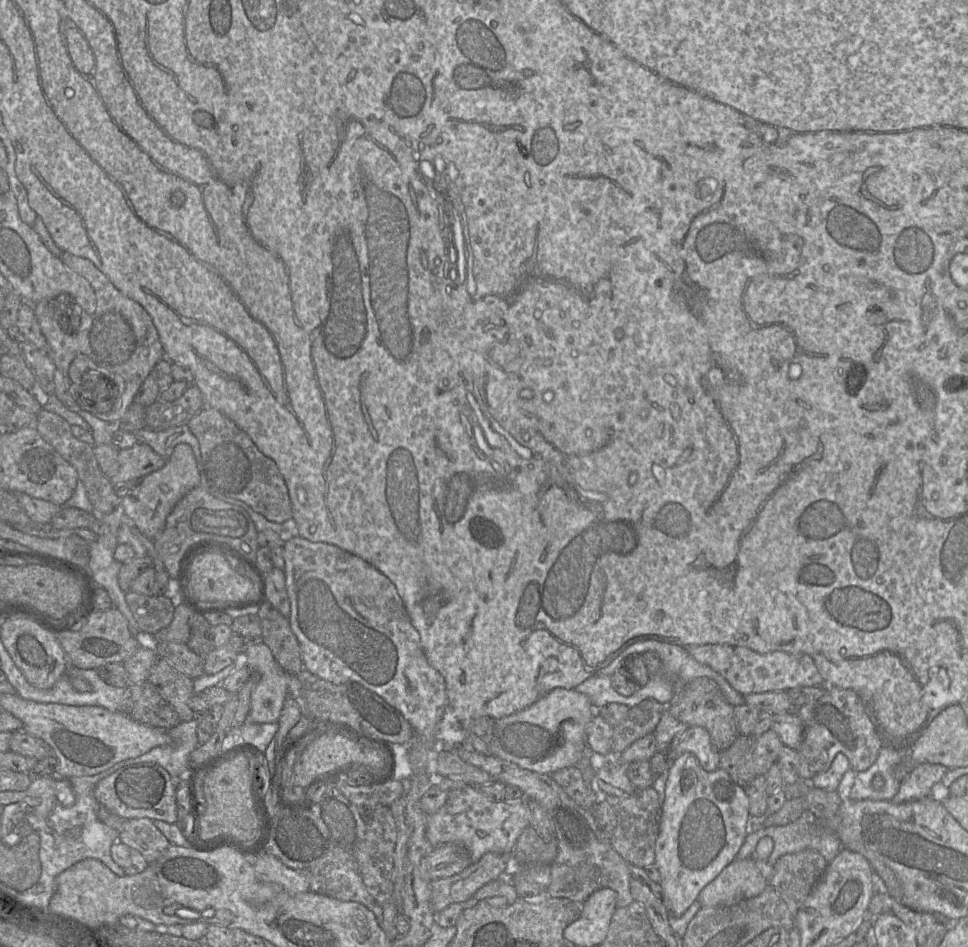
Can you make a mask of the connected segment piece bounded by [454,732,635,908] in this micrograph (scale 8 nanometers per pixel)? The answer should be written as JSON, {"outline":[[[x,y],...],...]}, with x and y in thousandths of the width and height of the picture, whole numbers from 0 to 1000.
{"outline":[[[481,773],[481,782],[477,788],[469,791],[469,794],[480,805],[501,814],[510,825],[517,825],[522,829],[530,829],[535,831],[544,845],[555,847],[567,860],[573,876],[573,884],[576,889],[576,901],[573,908],[568,913],[569,932],[565,938],[565,942],[570,948],[584,948],[592,952],[601,955],[614,942],[630,938],[637,943],[637,959],[648,959],[656,950],[651,941],[651,930],[653,927],[651,913],[648,911],[632,894],[630,886],[625,886],[625,882],[621,879],[616,868],[613,855],[606,855],[598,851],[591,845],[582,832],[567,817],[558,817],[549,813],[540,812],[535,808],[513,800],[509,797],[499,797],[491,794],[485,788],[485,780]]]}

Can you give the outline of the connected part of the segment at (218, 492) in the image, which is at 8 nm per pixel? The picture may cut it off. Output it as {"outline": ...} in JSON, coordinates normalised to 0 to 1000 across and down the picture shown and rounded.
{"outline":[[[210,430],[193,447],[206,467],[208,488],[205,495],[207,513],[226,527],[246,527],[256,532],[262,540],[276,549],[293,552],[302,547],[302,534],[295,510],[284,488],[273,480],[258,460],[232,437],[219,430]]]}

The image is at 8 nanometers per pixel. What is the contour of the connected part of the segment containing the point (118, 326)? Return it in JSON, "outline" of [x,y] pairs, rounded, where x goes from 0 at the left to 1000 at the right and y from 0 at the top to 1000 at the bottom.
{"outline":[[[65,266],[62,273],[76,287],[87,293],[95,302],[99,313],[99,325],[95,333],[83,331],[83,342],[77,352],[69,352],[61,341],[61,326],[50,321],[53,316],[44,316],[34,322],[36,335],[40,341],[43,353],[48,358],[48,373],[56,382],[69,403],[72,414],[74,401],[71,397],[71,388],[82,374],[87,374],[100,385],[97,391],[104,395],[103,401],[106,410],[113,411],[113,397],[116,394],[124,396],[129,401],[129,412],[121,426],[115,426],[115,434],[103,435],[99,429],[89,429],[82,426],[88,434],[111,446],[123,446],[131,435],[133,429],[139,423],[140,415],[151,398],[157,393],[159,386],[168,378],[169,369],[157,336],[150,326],[137,316],[125,309],[114,296],[90,272]]]}

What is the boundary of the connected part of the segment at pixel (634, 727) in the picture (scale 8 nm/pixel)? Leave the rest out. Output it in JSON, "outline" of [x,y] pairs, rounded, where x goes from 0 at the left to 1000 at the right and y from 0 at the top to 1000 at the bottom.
{"outline":[[[666,738],[652,747],[647,759],[633,769],[633,798],[642,796],[657,781],[676,774],[687,750],[688,746],[676,738]]]}

